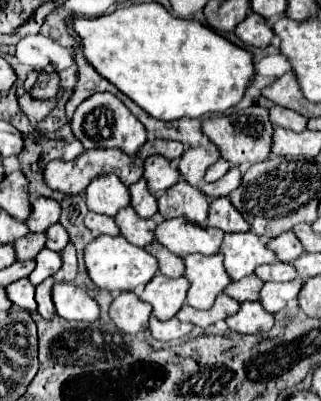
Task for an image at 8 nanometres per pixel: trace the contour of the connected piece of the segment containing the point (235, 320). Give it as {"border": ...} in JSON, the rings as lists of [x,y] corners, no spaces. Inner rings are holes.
{"border":[[[258,301],[242,303],[240,311],[226,319],[226,325],[236,333],[254,335],[260,331],[268,331],[274,325],[274,315],[264,311]]]}

